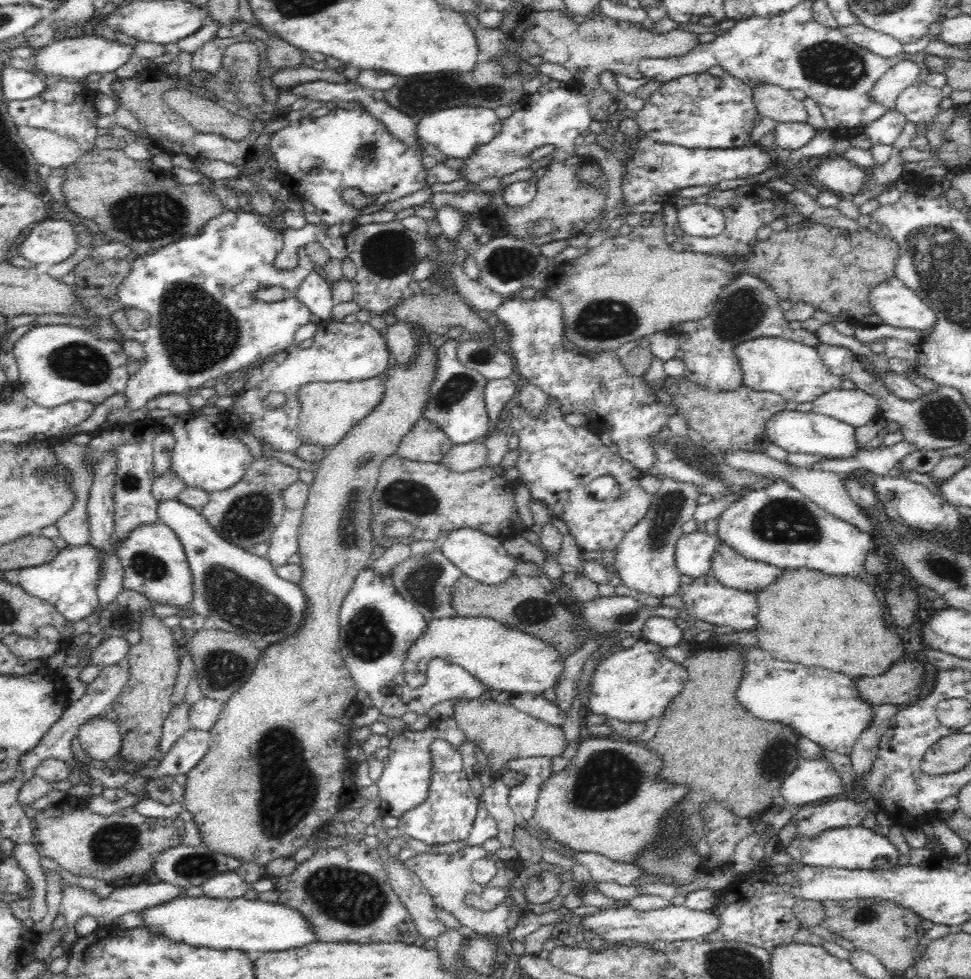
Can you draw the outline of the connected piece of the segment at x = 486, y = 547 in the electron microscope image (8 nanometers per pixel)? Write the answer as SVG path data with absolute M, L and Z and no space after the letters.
M460 528L450 532L447 537L440 541L440 550L463 573L481 584L492 586L502 584L515 572L520 560L508 554L504 549L503 542L497 537L472 528Z

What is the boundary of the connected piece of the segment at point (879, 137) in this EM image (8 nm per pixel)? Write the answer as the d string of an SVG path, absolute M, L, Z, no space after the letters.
M889 109L884 116L868 123L862 133L868 136L873 145L892 145L904 130L906 122L898 110Z

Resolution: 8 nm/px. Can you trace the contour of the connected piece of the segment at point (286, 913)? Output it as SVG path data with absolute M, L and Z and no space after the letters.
M180 896L166 904L140 910L146 929L154 935L175 940L193 947L246 952L282 952L318 942L312 923L295 908L280 903L248 900Z

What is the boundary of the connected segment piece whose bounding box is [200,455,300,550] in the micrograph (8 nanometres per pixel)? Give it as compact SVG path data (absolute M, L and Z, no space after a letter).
M271 455L256 458L240 482L226 490L209 493L208 504L204 505L200 514L223 540L248 550L272 538L287 511L283 501L284 491L299 479L298 474L300 469L284 464Z

